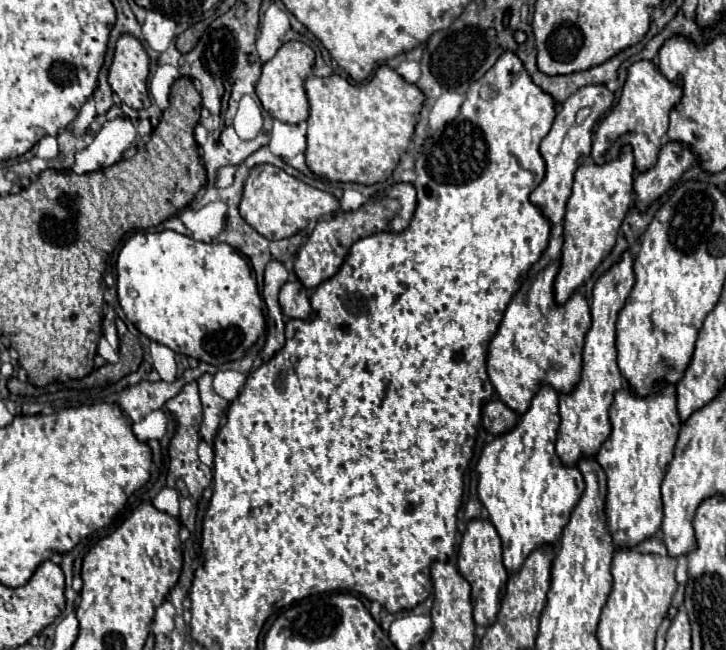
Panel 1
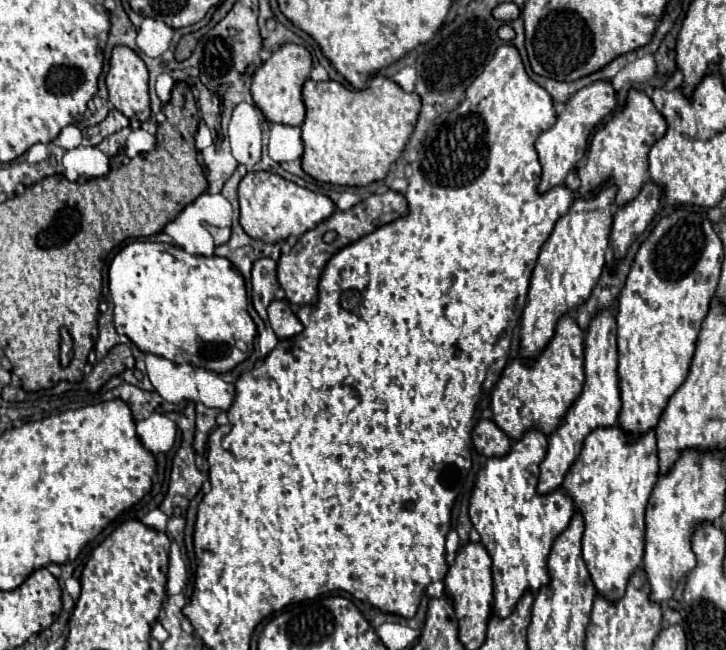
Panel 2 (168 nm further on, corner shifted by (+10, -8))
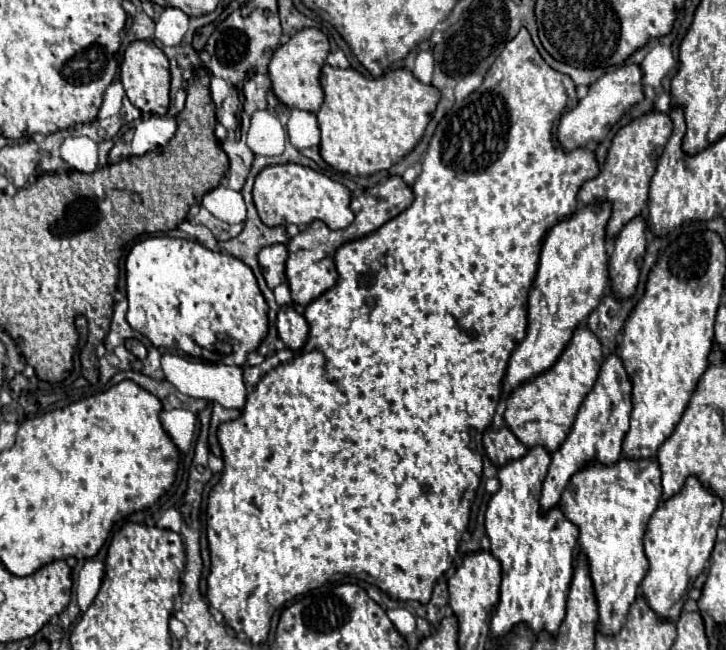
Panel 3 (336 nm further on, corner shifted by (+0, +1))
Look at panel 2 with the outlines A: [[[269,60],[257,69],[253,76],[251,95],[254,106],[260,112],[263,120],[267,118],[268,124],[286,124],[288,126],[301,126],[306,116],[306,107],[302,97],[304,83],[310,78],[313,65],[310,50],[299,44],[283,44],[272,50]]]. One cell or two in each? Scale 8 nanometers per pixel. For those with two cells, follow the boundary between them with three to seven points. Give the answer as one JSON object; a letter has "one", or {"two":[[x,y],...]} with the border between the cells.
{"A":"one"}

